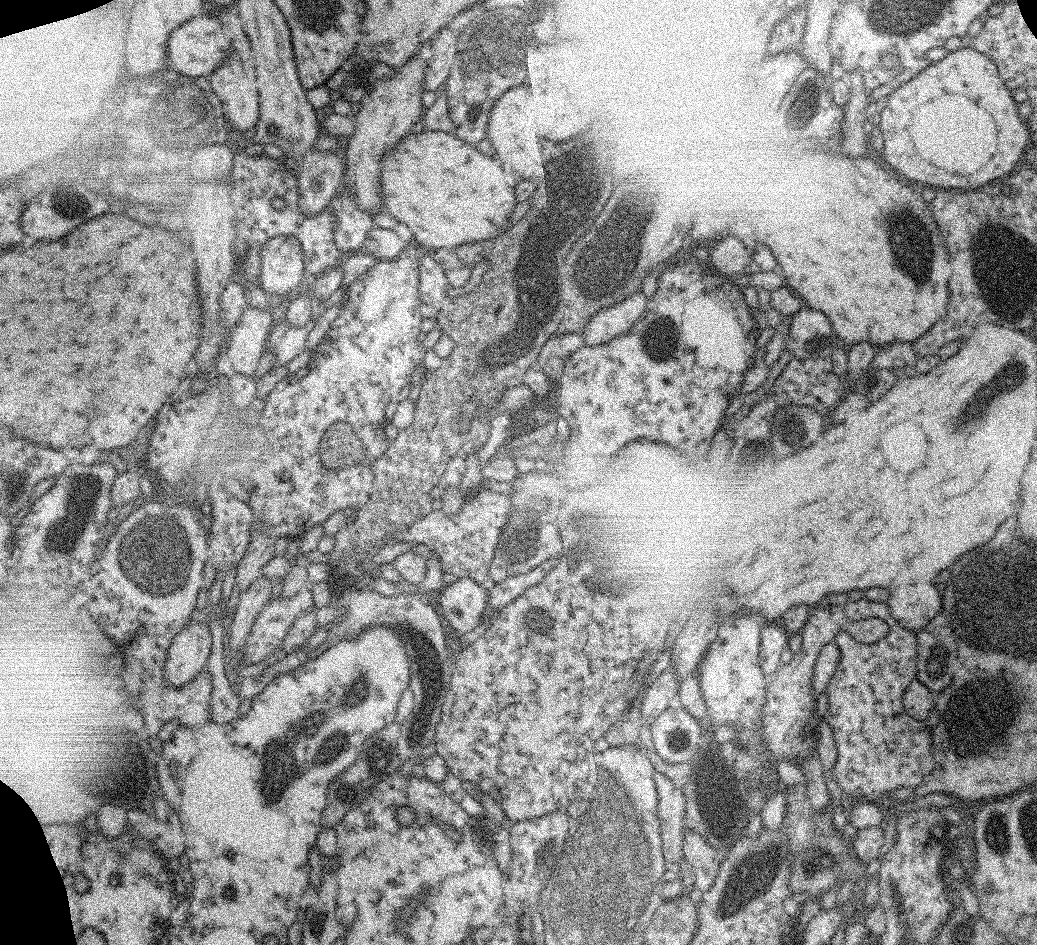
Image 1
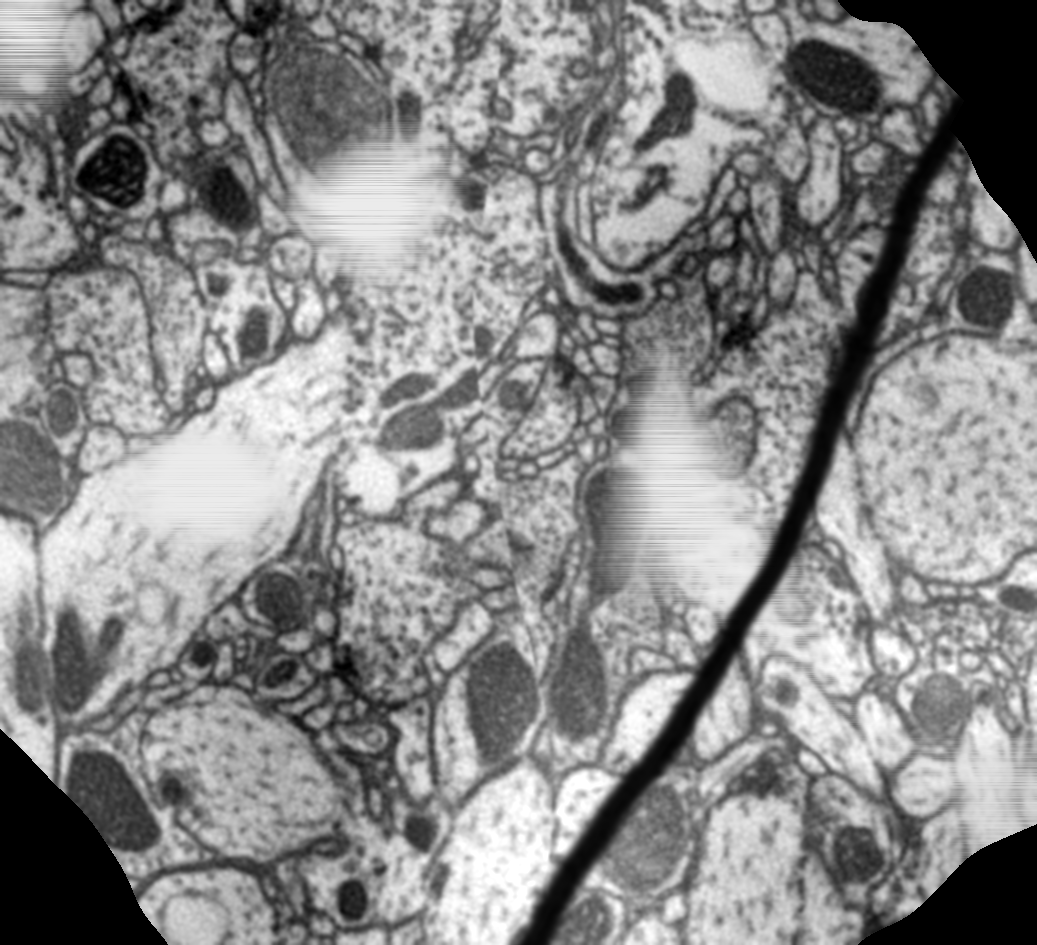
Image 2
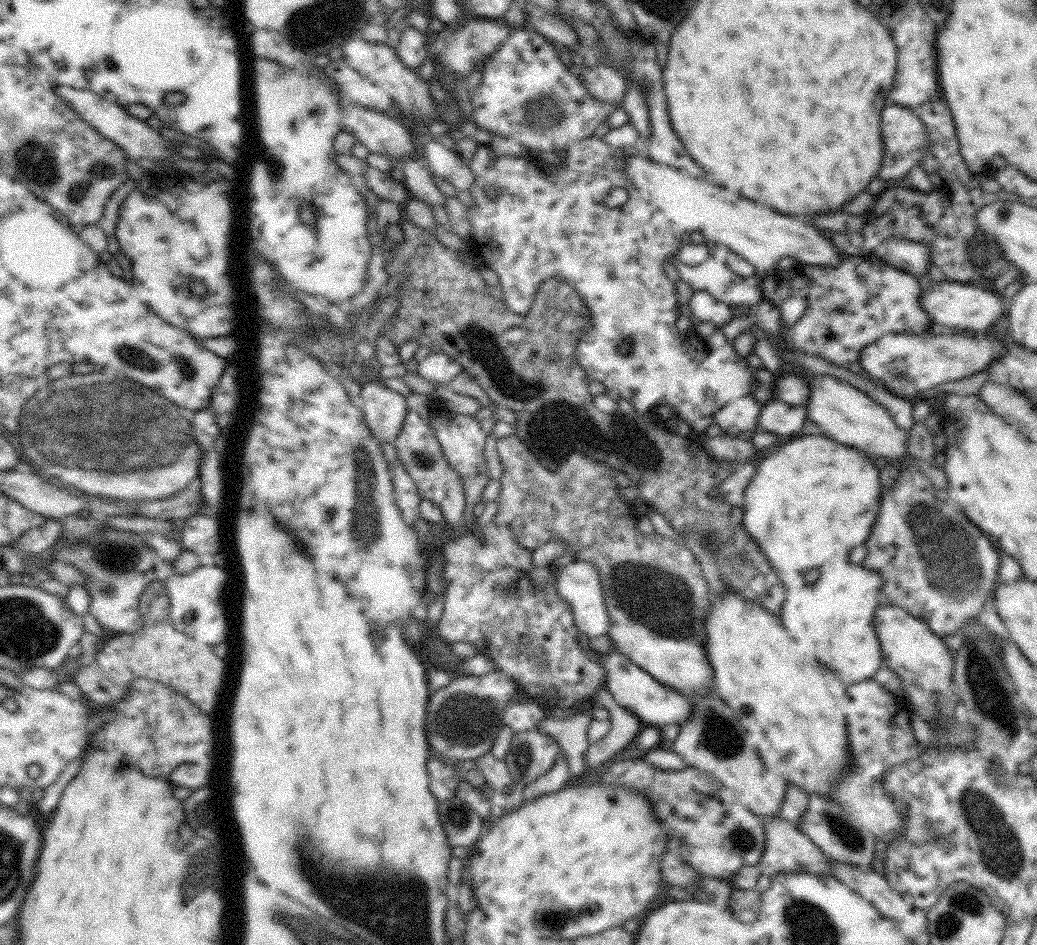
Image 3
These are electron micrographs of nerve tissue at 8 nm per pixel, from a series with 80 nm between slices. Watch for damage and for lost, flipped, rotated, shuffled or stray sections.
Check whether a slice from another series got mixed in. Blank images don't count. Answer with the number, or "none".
none

